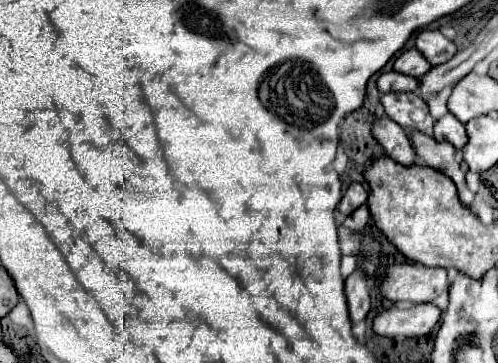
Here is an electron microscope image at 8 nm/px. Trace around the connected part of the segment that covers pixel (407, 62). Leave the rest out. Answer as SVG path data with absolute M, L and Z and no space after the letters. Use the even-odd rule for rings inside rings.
M405 50L397 60L395 60L395 66L393 66L397 72L401 74L407 74L407 76L415 76L415 78L421 78L425 76L429 70L431 70L431 64L423 58L423 54L419 54L419 50Z

